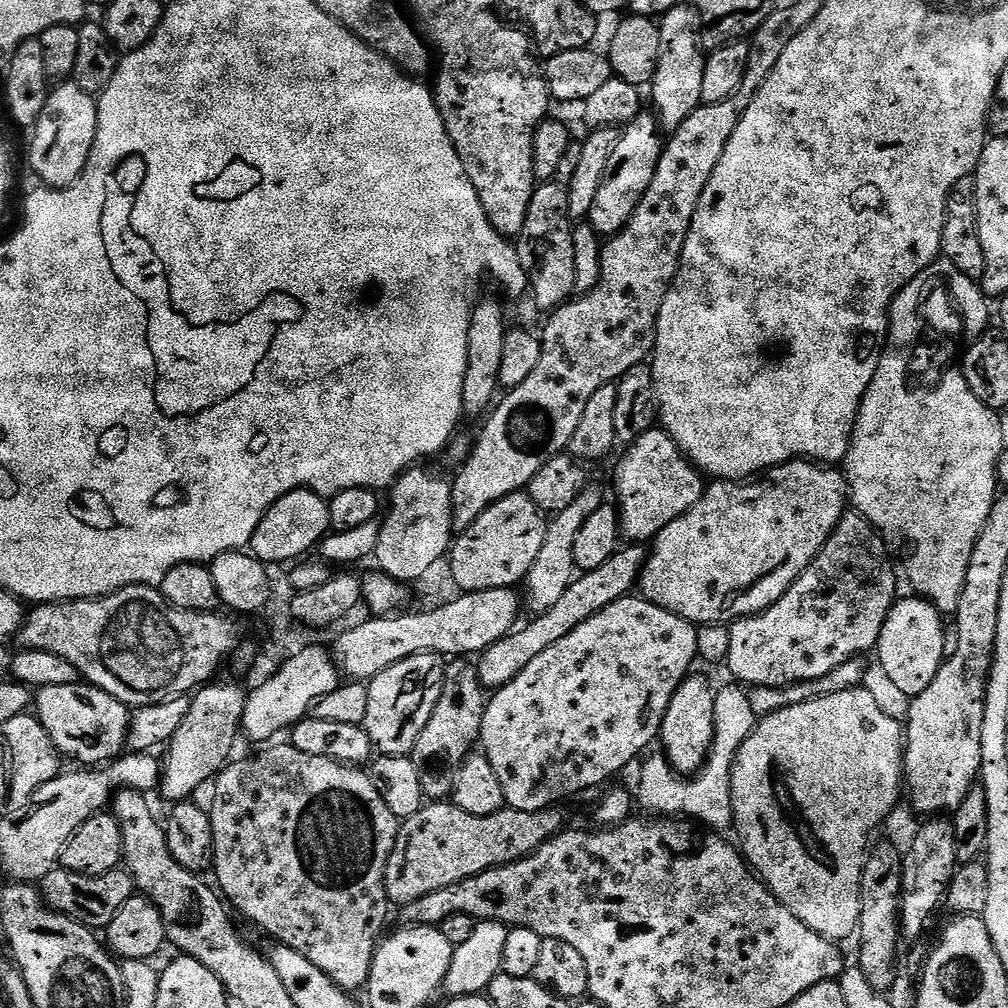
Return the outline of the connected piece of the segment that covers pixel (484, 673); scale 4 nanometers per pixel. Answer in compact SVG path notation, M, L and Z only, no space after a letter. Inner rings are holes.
M632 542L621 547L609 560L602 562L598 570L577 575L572 585L566 590L566 594L558 598L558 606L539 613L525 628L517 627L498 642L494 642L494 646L479 653L476 669L485 689L495 690L506 687L519 672L526 670L526 666L530 666L530 662L534 662L534 658L538 658L538 654L554 646L554 642L566 638L566 634L570 634L574 626L582 626L586 618L594 618L594 614L606 610L606 606L629 595L637 587L640 572L648 560L648 553L649 549L640 542Z

